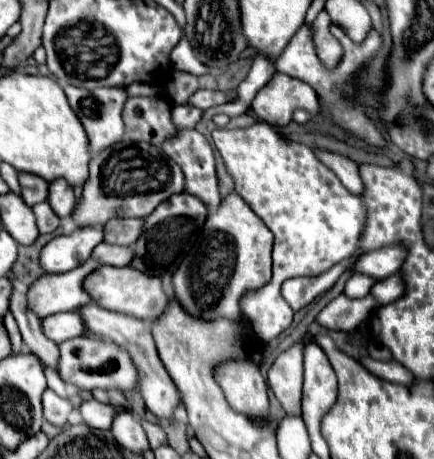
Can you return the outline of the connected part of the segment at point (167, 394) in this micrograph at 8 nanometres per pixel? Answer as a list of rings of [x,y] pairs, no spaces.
[[[87,305],[87,307],[79,309],[79,313],[85,317],[87,327],[95,337],[105,337],[105,339],[111,339],[113,343],[119,343],[121,347],[127,347],[127,353],[131,355],[131,361],[135,363],[135,367],[139,371],[139,383],[141,383],[139,387],[145,397],[145,405],[149,407],[149,411],[153,415],[157,415],[161,421],[169,423],[173,417],[173,411],[181,405],[181,397],[179,397],[179,391],[177,391],[173,379],[169,377],[167,369],[163,367],[163,363],[157,355],[149,323],[123,315],[123,313],[115,313],[115,311],[97,307],[97,305]]]

